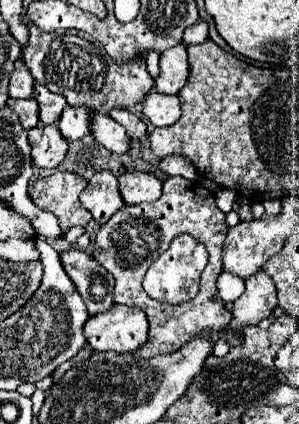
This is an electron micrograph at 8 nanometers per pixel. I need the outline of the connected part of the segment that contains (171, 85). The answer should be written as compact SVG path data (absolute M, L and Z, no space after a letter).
M183 44L169 48L161 54L161 74L155 80L155 90L161 94L177 94L189 76L189 64L187 64L187 50Z

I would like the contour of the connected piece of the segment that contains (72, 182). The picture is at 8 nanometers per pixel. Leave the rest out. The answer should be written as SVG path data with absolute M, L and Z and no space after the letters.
M55 172L53 176L35 182L31 200L37 208L55 214L65 234L71 226L85 226L91 220L91 212L87 212L79 202L79 194L85 186L87 180L79 174Z

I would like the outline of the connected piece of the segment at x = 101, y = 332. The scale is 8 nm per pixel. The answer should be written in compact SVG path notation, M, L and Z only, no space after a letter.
M113 304L111 310L87 320L85 338L99 352L135 352L147 342L147 330L149 324L141 310Z

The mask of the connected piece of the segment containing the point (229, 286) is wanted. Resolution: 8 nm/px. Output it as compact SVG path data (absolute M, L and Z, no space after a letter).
M221 272L217 278L217 290L223 302L233 302L245 292L245 280L231 272Z

